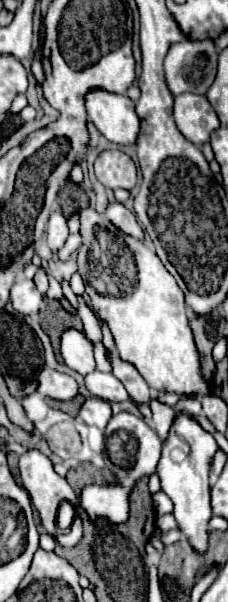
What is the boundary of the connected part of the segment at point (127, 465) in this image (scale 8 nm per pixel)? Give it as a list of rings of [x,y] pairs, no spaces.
[[[121,411],[121,413],[113,415],[105,427],[105,451],[107,451],[109,461],[119,469],[113,473],[113,483],[83,487],[77,505],[71,505],[69,501],[65,501],[59,507],[59,515],[57,515],[57,525],[61,529],[71,525],[79,507],[87,513],[87,517],[91,519],[93,525],[99,519],[107,521],[109,525],[127,523],[127,519],[129,519],[129,495],[141,477],[151,477],[153,473],[157,473],[157,463],[161,459],[161,441],[157,437],[157,433],[141,417]]]

